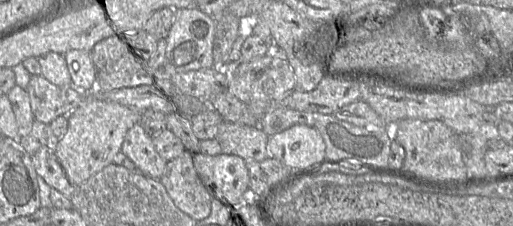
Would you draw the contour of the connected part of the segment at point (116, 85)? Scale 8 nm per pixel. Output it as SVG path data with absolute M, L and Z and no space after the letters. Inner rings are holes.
M113 36L97 42L90 51L96 72L96 90L109 92L122 88L137 88L154 85L156 73L164 63L152 55L139 55L129 46L125 36Z

